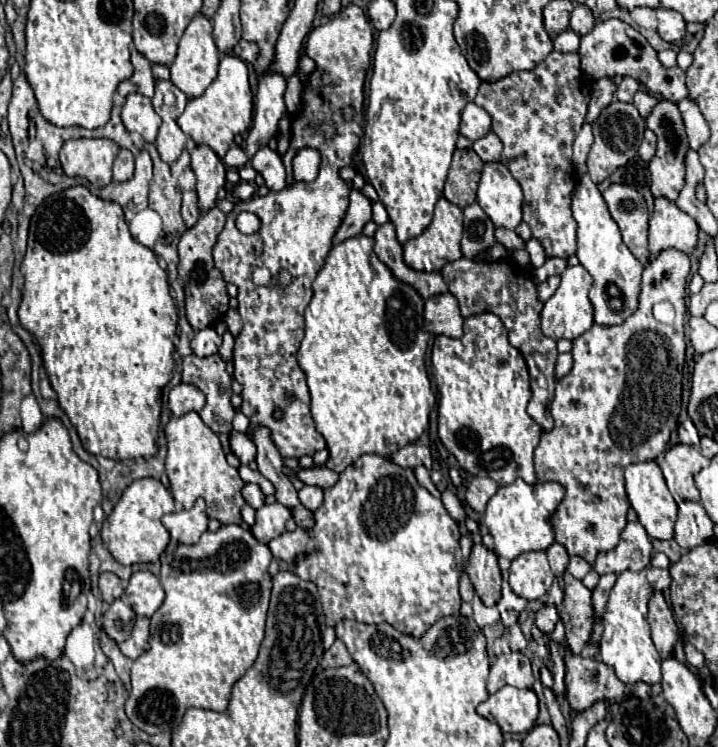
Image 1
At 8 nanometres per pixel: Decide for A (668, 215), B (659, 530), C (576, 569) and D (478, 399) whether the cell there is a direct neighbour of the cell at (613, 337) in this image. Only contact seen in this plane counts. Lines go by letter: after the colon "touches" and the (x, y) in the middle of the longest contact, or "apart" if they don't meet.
A: touches (671, 247)
B: touches (625, 480)
C: touches (582, 558)
D: touches (533, 459)

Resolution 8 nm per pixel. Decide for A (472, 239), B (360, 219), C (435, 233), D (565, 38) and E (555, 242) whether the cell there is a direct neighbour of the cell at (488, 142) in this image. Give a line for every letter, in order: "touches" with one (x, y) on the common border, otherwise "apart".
A: apart
B: apart
C: apart
D: apart
E: touches (500, 141)

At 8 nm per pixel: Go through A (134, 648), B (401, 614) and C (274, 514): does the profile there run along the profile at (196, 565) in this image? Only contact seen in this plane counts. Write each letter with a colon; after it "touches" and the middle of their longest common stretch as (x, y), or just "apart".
A: touches (148, 641)
B: touches (270, 551)
C: touches (257, 539)

